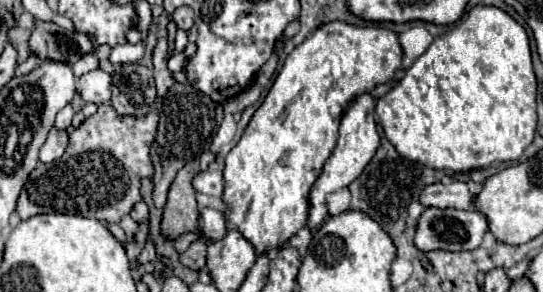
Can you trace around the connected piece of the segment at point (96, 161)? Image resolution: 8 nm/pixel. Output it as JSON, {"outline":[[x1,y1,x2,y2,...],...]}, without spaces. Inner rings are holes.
{"outline":[[160,39,154,47,154,79,158,97,150,107,150,113,142,117,126,117,116,113,112,105,100,105,94,115,86,117,86,121,72,131,62,159,56,159,50,165,38,163,24,185,24,193,18,199,16,213,20,219,30,219,40,213,68,213,114,223,130,213,138,201,142,201,140,181,154,175,150,147,158,131,162,97,170,85,176,85,166,63,168,43,166,39]]}

